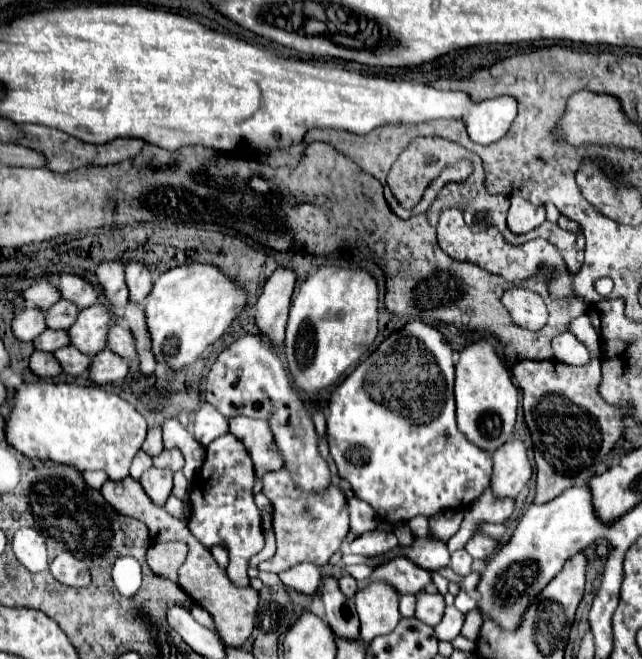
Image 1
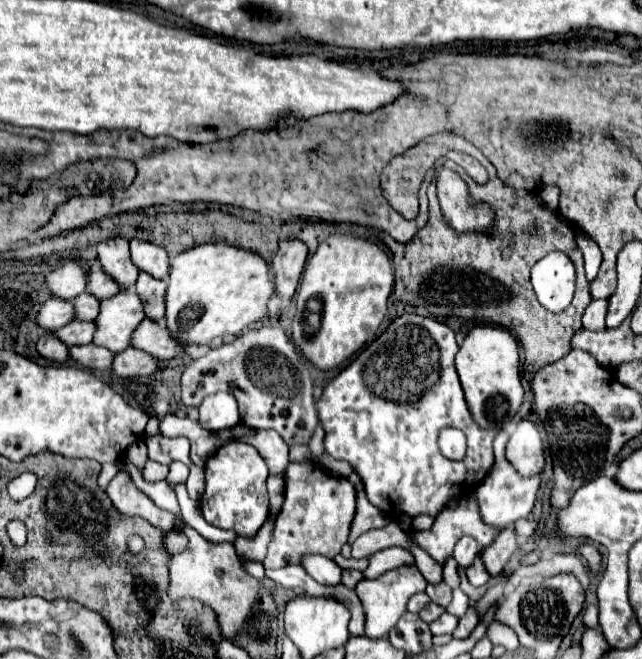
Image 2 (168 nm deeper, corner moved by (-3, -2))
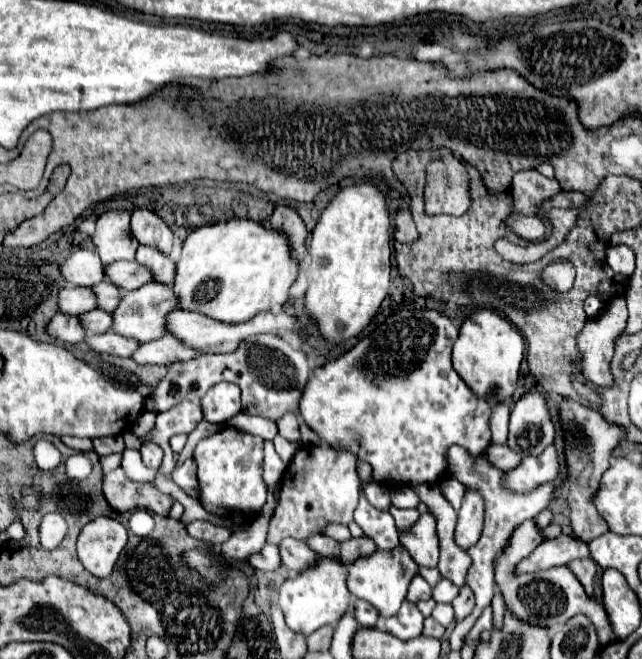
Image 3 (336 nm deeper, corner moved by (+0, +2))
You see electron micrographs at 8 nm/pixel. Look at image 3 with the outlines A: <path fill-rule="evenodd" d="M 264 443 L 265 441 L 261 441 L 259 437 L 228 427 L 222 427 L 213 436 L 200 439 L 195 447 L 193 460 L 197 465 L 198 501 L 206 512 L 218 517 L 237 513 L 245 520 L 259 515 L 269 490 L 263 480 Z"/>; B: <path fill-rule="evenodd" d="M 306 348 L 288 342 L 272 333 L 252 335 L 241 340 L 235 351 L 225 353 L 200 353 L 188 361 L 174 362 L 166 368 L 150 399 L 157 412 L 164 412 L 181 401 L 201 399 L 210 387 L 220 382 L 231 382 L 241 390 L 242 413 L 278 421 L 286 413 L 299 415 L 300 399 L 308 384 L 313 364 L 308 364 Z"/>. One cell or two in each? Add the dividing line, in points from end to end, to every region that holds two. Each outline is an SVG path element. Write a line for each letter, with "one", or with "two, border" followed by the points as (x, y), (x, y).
A: one
B: one

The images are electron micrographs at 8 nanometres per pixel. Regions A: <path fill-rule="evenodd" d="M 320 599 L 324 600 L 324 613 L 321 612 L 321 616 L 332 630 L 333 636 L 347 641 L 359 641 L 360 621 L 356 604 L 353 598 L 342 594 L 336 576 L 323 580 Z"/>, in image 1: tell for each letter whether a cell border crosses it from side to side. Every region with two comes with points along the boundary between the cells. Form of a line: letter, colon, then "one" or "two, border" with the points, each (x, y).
A: one

